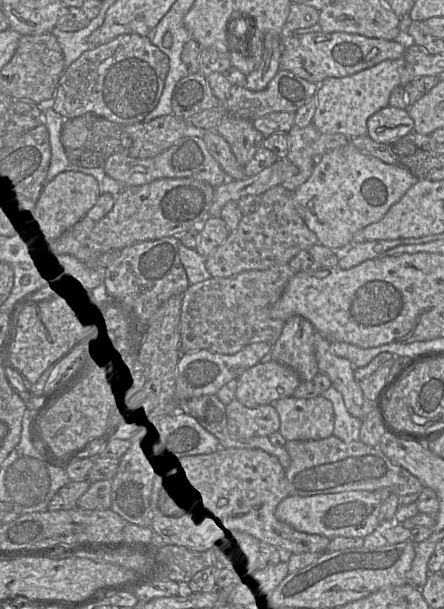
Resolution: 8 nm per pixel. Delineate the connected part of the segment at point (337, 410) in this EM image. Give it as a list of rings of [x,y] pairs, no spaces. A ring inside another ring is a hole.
[[[334,387],[328,388],[321,396],[331,401],[334,409],[333,436],[344,442],[353,442],[360,439],[362,420],[352,416],[344,403],[343,397]]]

